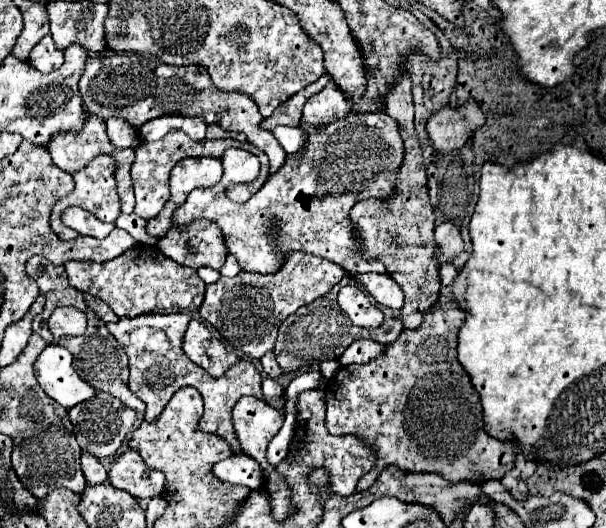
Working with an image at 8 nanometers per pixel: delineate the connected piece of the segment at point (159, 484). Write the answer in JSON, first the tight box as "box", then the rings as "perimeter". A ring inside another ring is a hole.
{"box":[109,448,165,498],"perimeter":[[[135,448],[125,450],[109,470],[109,482],[135,498],[153,498],[163,492],[165,474],[149,468]]]}

